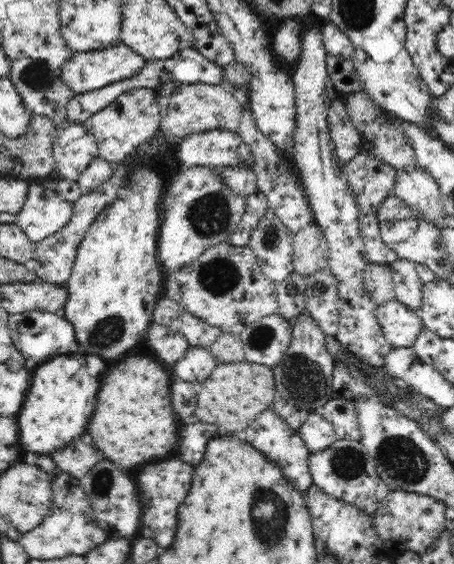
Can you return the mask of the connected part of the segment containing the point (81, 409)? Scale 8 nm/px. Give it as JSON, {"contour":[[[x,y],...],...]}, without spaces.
{"contour":[[[59,354],[33,366],[32,380],[25,395],[25,401],[16,416],[19,428],[19,446],[23,454],[37,453],[37,455],[51,455],[54,451],[69,445],[77,435],[83,435],[87,423],[97,405],[97,391],[101,387],[101,377],[93,377],[87,373],[87,354],[76,355]]]}

